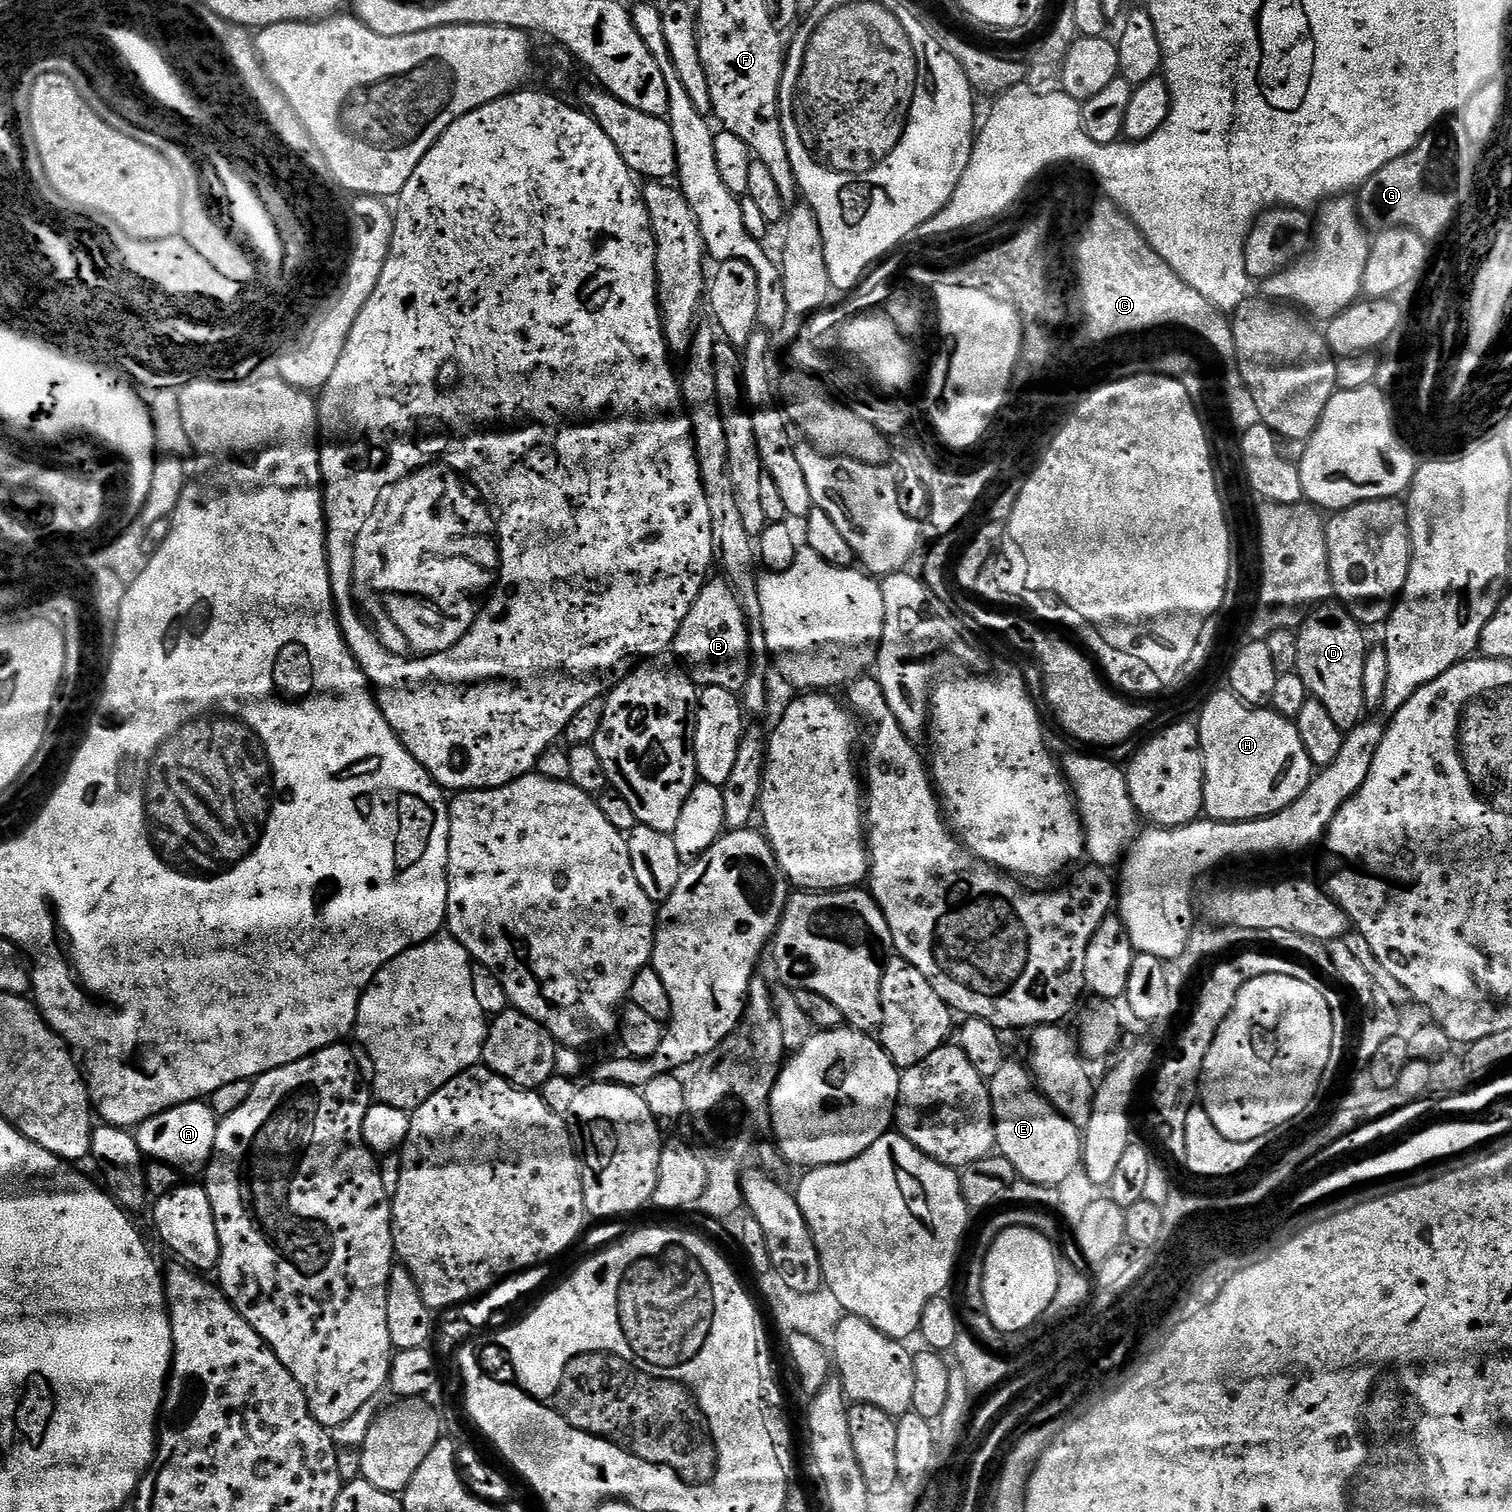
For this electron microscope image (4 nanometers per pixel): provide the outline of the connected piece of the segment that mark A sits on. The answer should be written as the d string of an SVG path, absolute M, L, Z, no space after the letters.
M192 1100L188 1104L179 1104L173 1108L167 1108L164 1112L159 1112L150 1117L146 1122L142 1122L135 1129L134 1135L140 1151L145 1157L161 1160L164 1164L201 1164L207 1165L211 1161L216 1151L216 1126L218 1115L208 1102Z

